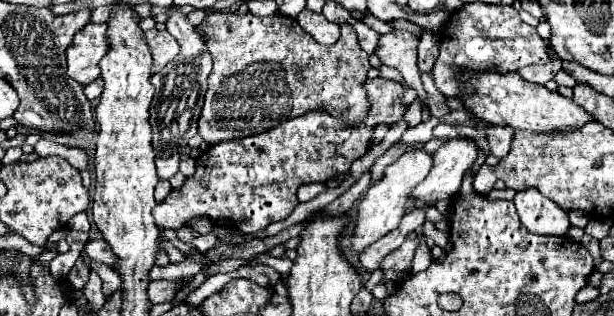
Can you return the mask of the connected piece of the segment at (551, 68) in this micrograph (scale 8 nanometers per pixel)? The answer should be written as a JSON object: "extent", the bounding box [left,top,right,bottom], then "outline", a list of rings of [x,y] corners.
{"extent":[518,49,562,85],"outline":[[[550,49],[550,61],[546,65],[528,65],[518,69],[518,73],[526,79],[526,81],[534,81],[538,85],[544,85],[546,81],[554,79],[554,75],[562,69],[562,59],[554,53],[554,49]]]}

